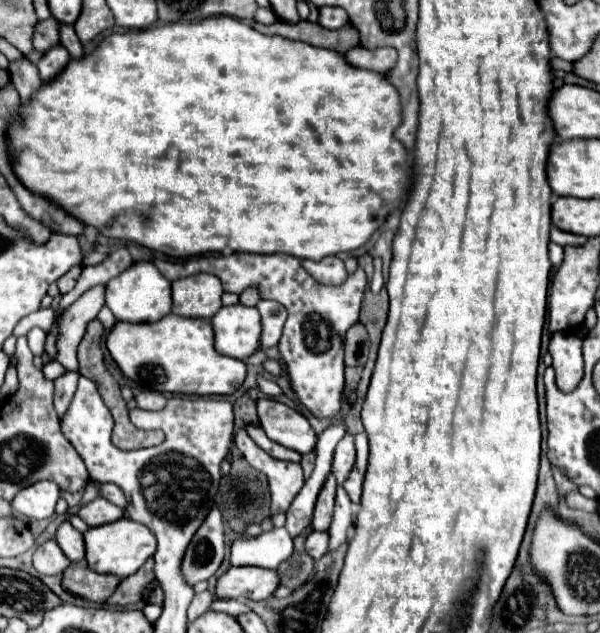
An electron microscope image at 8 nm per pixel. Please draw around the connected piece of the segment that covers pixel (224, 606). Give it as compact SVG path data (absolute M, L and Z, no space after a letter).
M214 600L214 602L212 602L212 610L216 610L216 612L228 612L228 614L240 616L242 612L246 614L250 608L248 608L242 600Z

